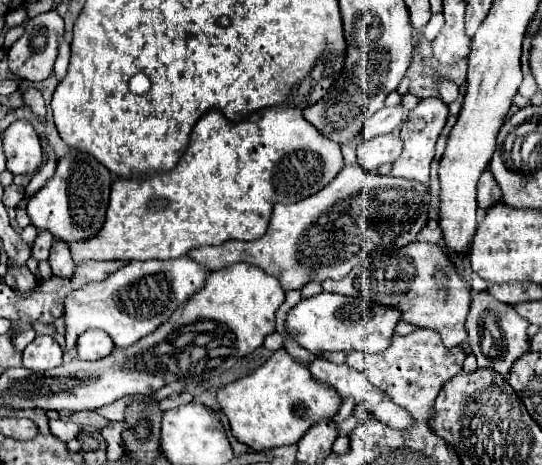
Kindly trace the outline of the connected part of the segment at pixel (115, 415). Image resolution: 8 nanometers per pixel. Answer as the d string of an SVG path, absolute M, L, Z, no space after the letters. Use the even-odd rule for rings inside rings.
M137 395L126 396L122 399L115 401L114 403L95 409L95 411L101 416L107 418L110 421L123 421L124 413L128 405L134 401Z

